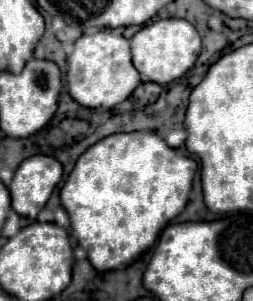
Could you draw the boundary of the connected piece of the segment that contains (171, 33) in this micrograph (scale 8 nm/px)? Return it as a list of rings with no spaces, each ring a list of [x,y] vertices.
[[[164,18],[144,24],[132,36],[130,44],[132,44],[132,62],[144,82],[166,84],[176,80],[194,66],[200,54],[200,34],[188,20],[182,18]]]

